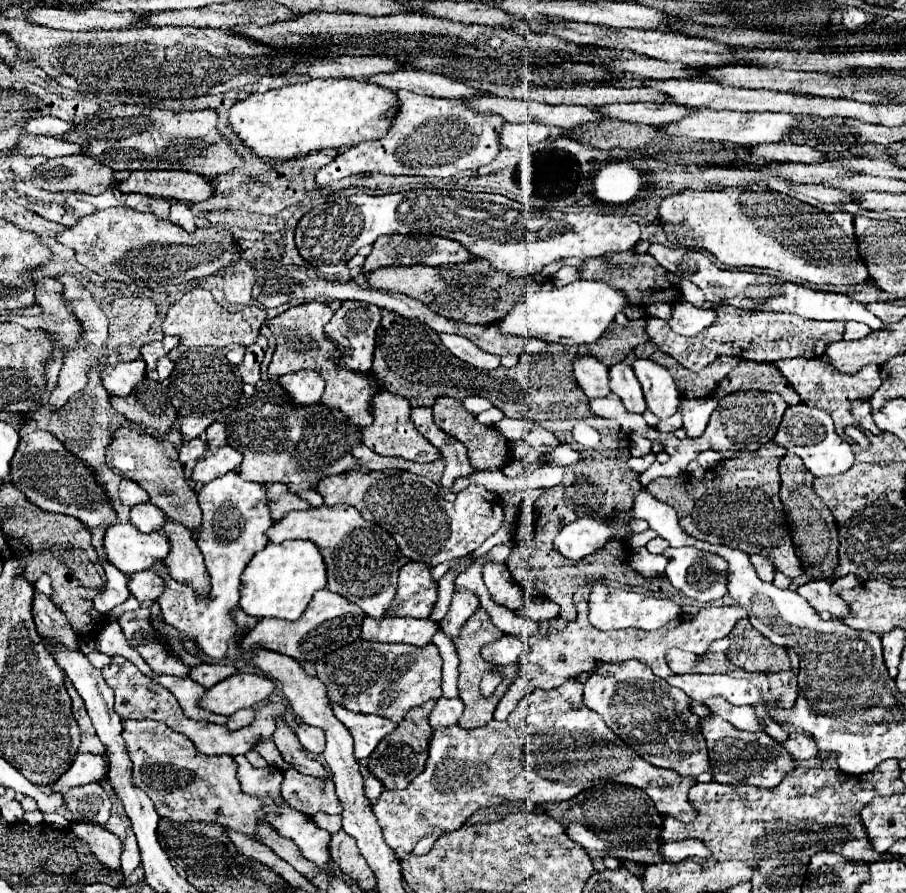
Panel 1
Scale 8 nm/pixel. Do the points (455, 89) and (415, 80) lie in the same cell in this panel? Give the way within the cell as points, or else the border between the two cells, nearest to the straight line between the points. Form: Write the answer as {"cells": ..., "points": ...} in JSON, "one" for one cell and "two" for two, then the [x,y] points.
{"cells":"one","points":[[435,86]]}

